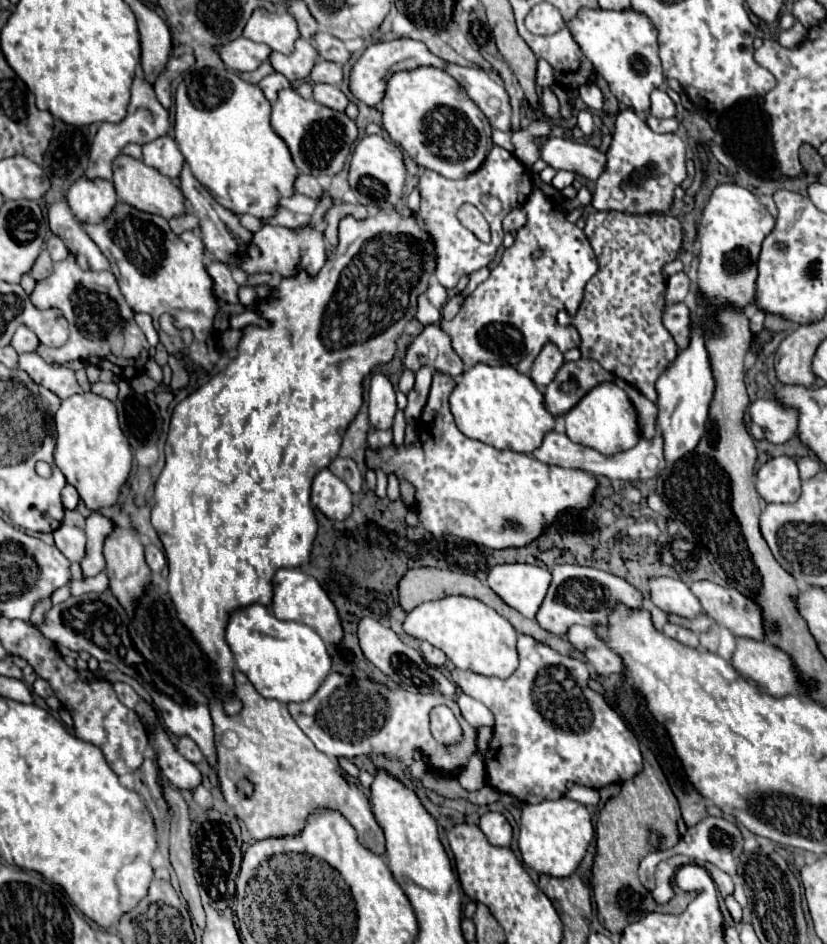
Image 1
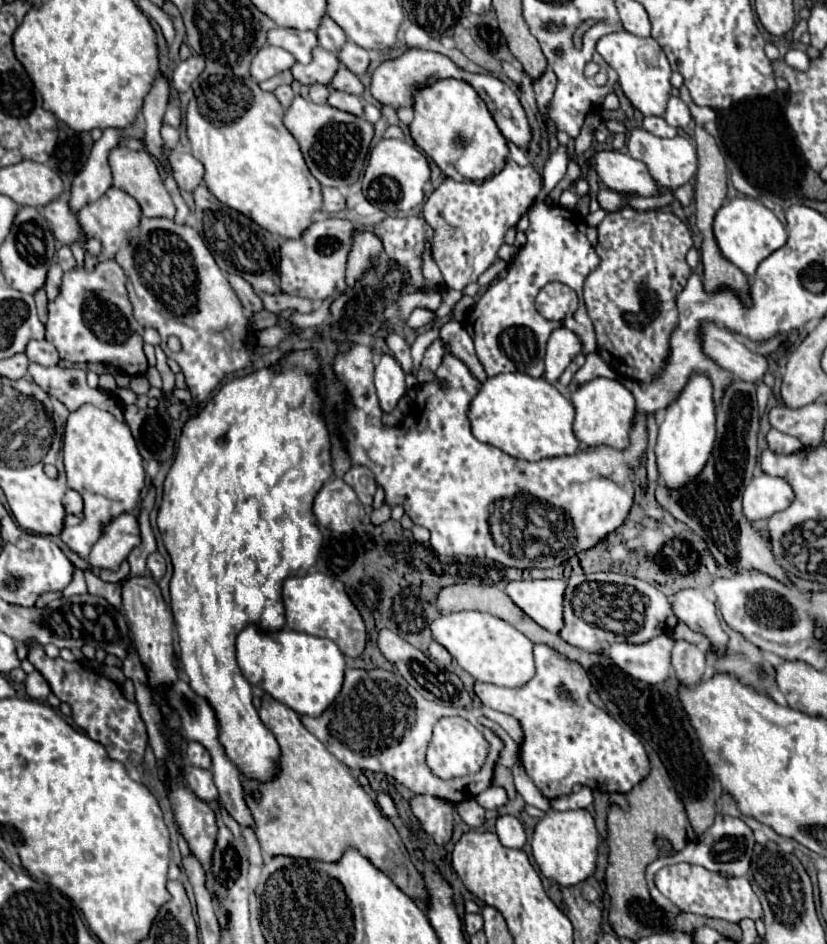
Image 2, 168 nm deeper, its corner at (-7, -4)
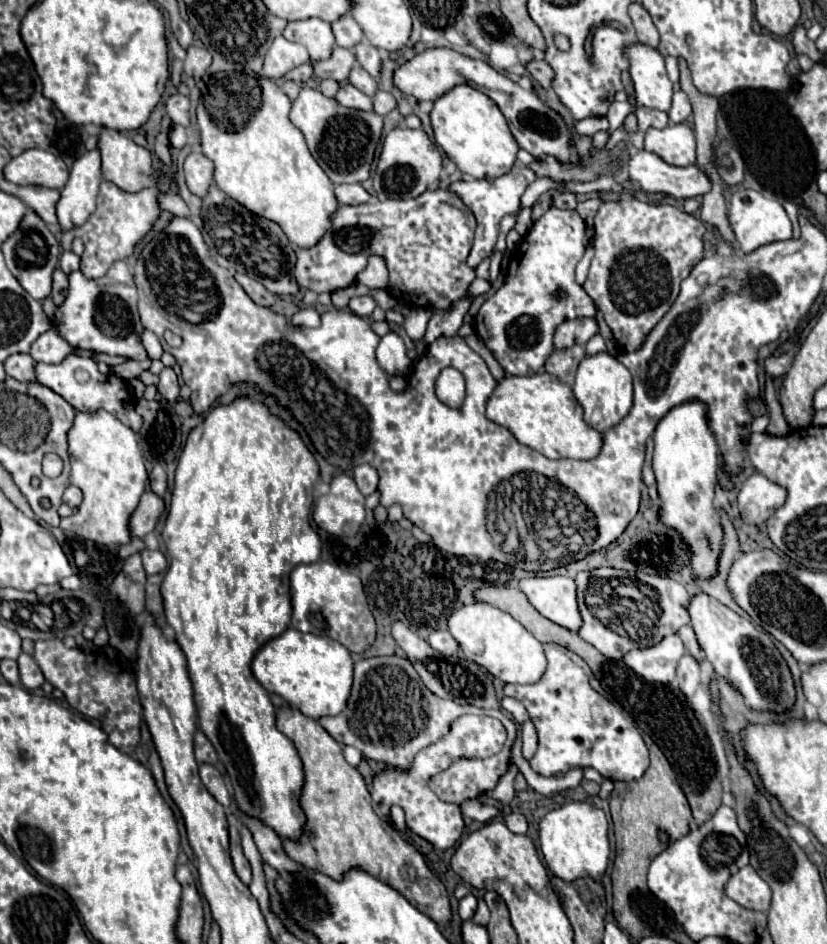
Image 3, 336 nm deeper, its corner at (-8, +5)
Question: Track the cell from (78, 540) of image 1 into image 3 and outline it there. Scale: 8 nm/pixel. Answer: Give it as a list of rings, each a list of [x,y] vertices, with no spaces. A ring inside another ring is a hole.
[[[106,410],[76,412],[68,432],[68,454],[72,466],[70,484],[84,492],[84,500],[74,516],[62,518],[60,528],[98,544],[128,544],[128,518],[148,484],[144,458],[134,430]]]

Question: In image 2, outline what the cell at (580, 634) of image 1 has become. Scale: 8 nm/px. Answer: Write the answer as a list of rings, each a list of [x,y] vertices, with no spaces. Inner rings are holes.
[[[659,635],[645,645],[607,645],[603,655],[611,657],[613,663],[631,677],[637,677],[649,685],[657,685],[671,677],[671,649],[673,637]]]

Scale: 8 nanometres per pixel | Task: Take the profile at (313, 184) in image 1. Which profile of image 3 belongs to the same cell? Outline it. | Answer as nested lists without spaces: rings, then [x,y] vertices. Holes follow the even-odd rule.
[[[338,184],[334,194],[338,204],[362,204],[370,198],[370,194],[360,184]]]

